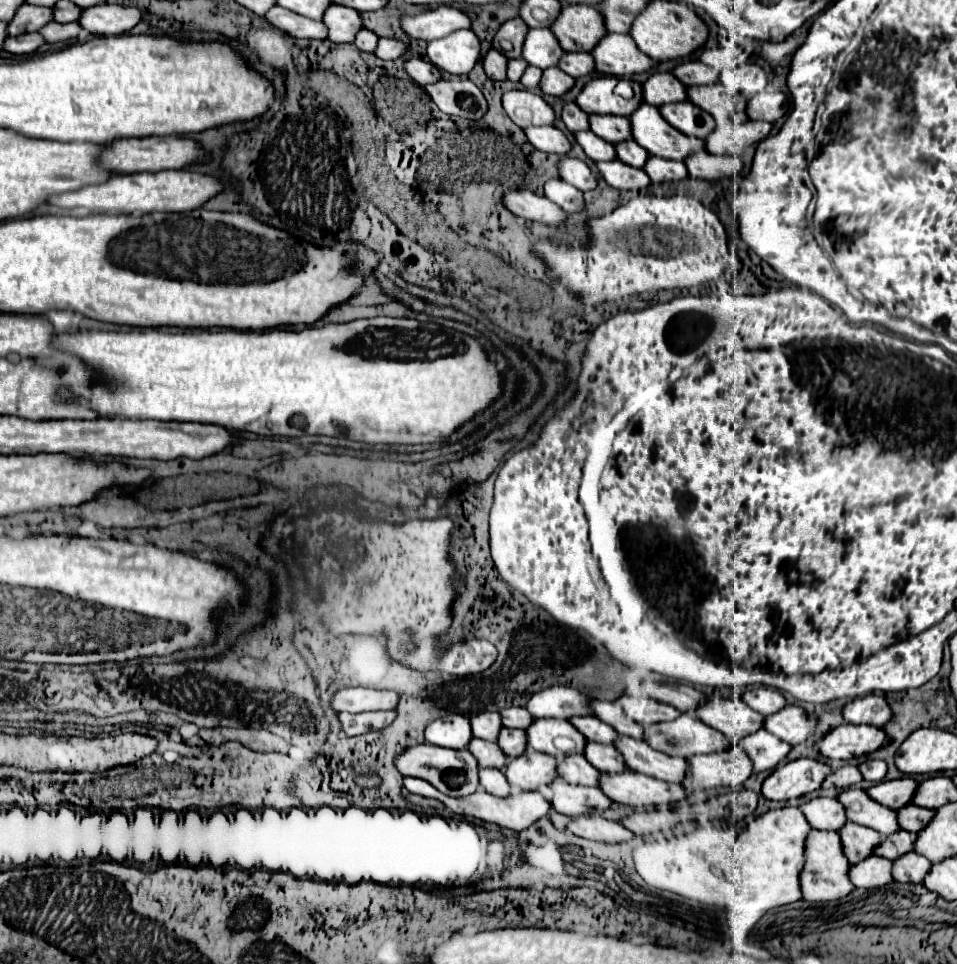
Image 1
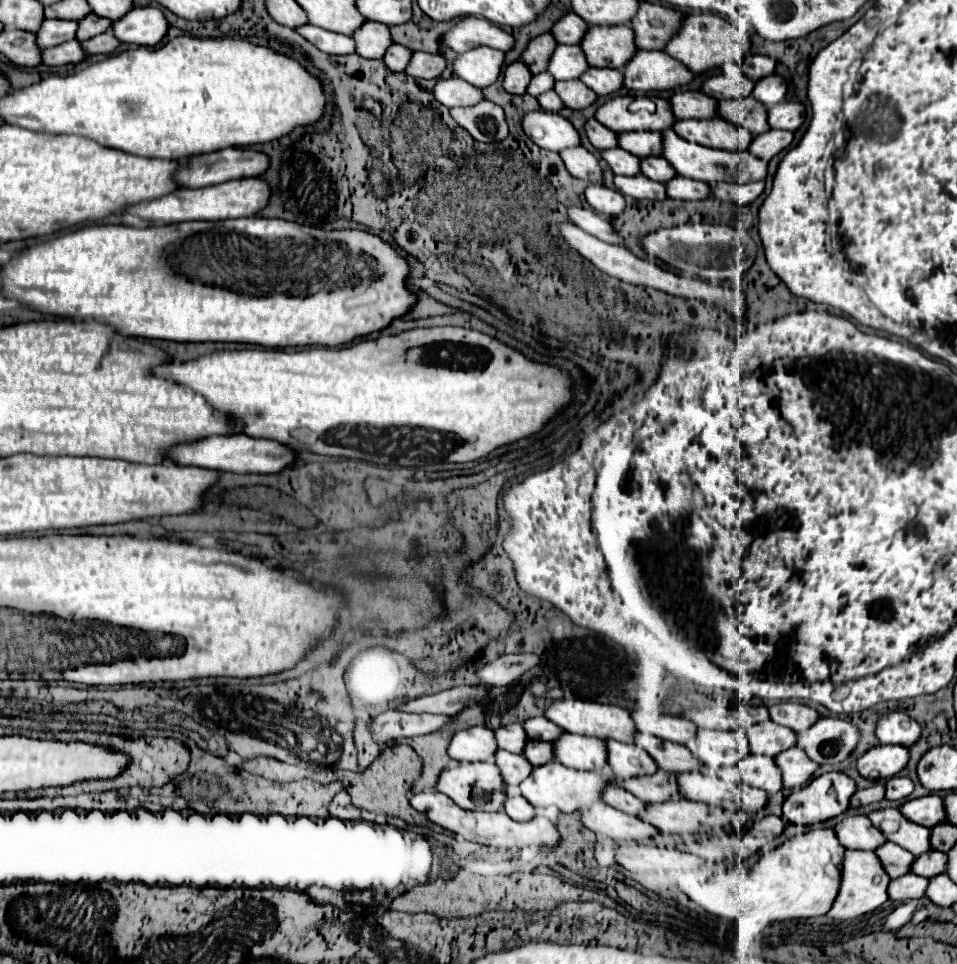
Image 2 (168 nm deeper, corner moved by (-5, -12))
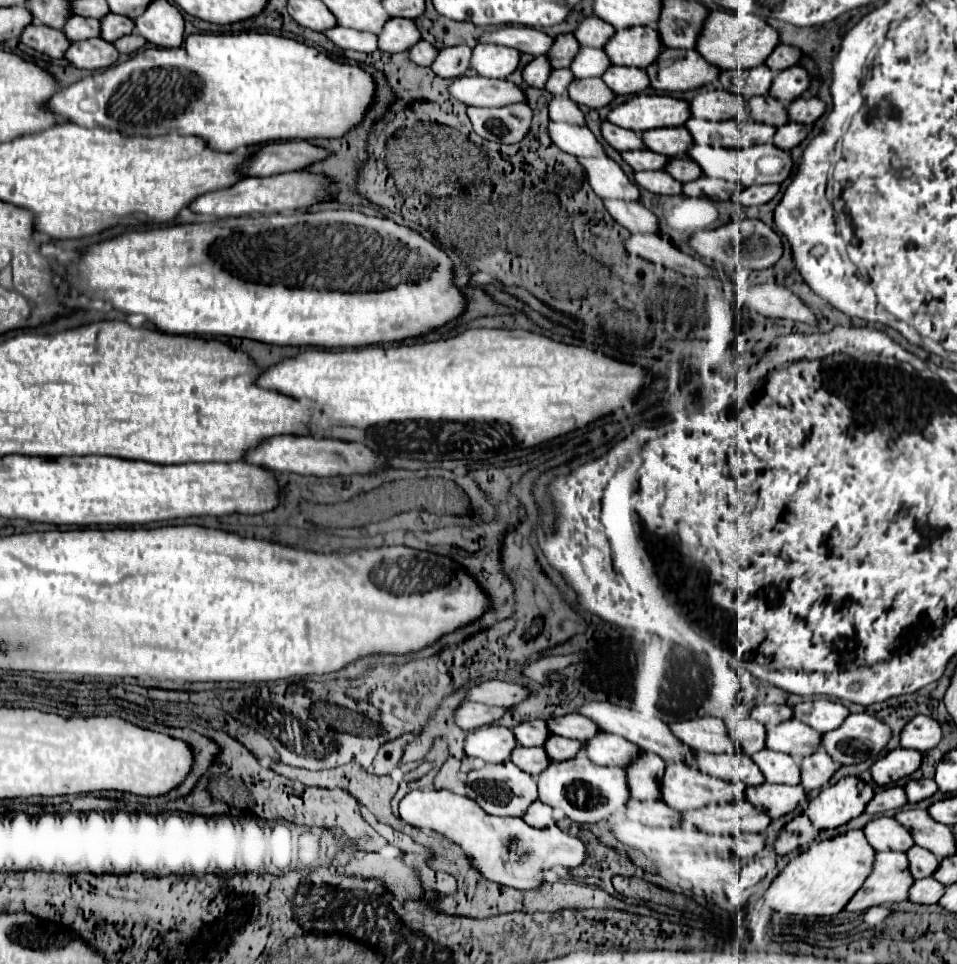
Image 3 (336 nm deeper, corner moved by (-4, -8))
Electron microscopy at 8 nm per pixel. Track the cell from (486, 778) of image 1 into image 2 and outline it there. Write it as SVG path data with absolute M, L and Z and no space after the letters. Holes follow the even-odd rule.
M509 796L505 802L505 812L517 822L525 822L535 816L535 808L523 796Z

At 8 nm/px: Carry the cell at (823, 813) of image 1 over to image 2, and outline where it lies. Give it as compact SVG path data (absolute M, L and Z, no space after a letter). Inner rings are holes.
M847 816L837 824L835 834L849 850L877 850L887 842L867 816Z

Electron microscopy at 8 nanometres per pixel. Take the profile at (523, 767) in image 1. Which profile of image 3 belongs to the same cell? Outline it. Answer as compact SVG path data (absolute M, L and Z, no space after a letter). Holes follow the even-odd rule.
M582 752L564 762L552 762L546 770L536 776L538 800L560 808L574 822L598 822L612 814L616 808L624 806L630 798L630 792L624 784L624 768L606 768L592 764Z

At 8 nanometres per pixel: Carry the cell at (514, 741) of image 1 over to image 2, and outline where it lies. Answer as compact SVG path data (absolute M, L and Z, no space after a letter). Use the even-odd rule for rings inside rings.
M529 740L529 744L525 746L523 756L525 756L533 766L543 766L543 764L547 764L547 762L553 760L553 744L551 744L551 742Z

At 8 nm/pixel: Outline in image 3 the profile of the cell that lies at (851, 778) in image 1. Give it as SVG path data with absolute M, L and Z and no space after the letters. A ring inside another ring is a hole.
M884 786L880 792L874 794L874 798L866 804L868 814L882 814L886 810L898 810L906 806L906 796L900 786Z

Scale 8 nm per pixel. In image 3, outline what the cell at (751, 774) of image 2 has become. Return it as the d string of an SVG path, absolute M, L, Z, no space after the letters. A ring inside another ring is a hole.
M760 750L752 754L752 760L764 774L766 782L774 784L798 784L800 780L800 768L798 762L784 754L784 752L774 752L774 750Z

